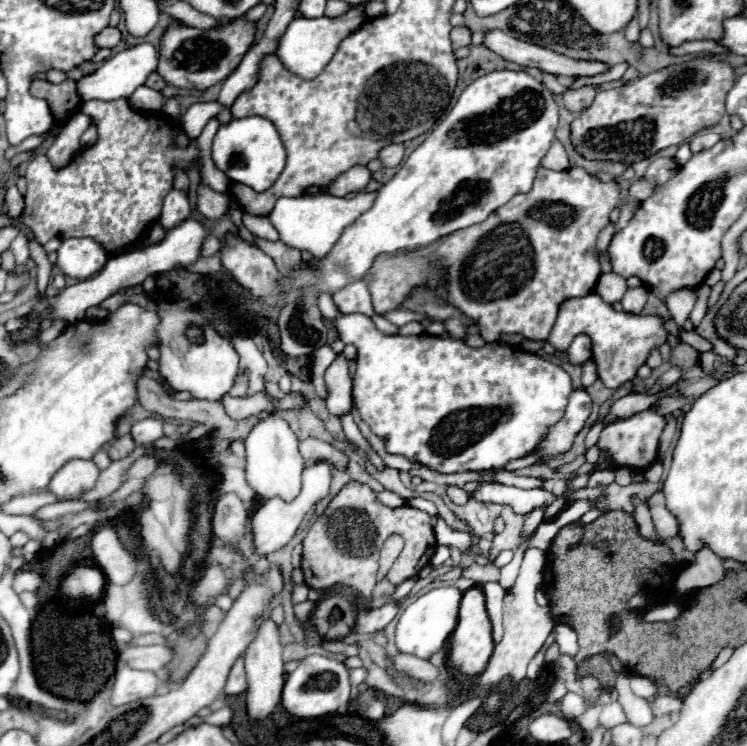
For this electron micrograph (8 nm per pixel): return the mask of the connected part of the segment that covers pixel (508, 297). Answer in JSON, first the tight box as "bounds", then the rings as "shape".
{"bounds":[434,167,620,343],"shape":[[[540,167],[530,193],[512,197],[496,213],[490,213],[486,221],[444,237],[442,245],[434,251],[434,257],[448,269],[448,301],[466,317],[478,321],[482,337],[488,343],[498,341],[502,333],[520,333],[526,339],[546,341],[560,303],[568,297],[592,293],[600,277],[600,261],[594,255],[596,237],[608,225],[610,211],[618,203],[620,191],[616,181],[602,183],[582,167],[564,171]]]}

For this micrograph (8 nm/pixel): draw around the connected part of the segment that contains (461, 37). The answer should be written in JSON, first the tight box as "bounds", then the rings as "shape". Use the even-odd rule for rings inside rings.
{"bounds":[450,27,470,49],"shape":[[[454,27],[450,33],[450,43],[454,49],[468,45],[470,43],[470,31],[466,27]]]}

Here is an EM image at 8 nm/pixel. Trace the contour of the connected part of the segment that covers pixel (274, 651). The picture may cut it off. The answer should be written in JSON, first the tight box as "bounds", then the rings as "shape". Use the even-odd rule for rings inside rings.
{"bounds":[246,613,284,719],"shape":[[[270,613],[262,617],[258,627],[258,635],[250,641],[246,653],[246,677],[248,677],[248,691],[246,691],[246,707],[250,719],[264,719],[268,717],[280,703],[282,687],[284,687],[284,661],[282,661],[282,643],[278,635],[278,625],[270,619]]]}

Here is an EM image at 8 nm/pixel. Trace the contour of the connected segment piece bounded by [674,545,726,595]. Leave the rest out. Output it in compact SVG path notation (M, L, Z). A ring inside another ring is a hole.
M704 545L694 555L696 555L696 561L690 563L676 579L674 589L678 595L686 595L694 589L708 587L708 585L718 583L726 577L726 569L722 567L722 559L716 553L712 553L712 549L708 549Z

